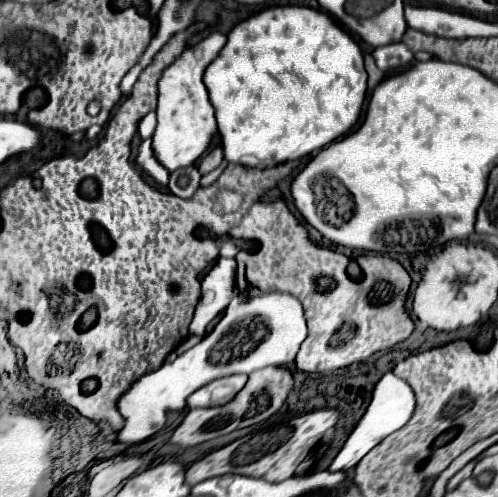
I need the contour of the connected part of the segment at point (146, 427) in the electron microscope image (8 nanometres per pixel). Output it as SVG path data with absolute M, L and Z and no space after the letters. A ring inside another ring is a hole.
M271 291L251 299L241 295L233 297L223 311L223 319L205 339L179 355L173 363L165 363L161 369L143 375L119 399L117 405L125 417L125 427L117 433L117 439L127 445L147 441L167 425L169 411L183 411L187 407L187 397L205 383L211 383L211 379L221 379L235 373L249 375L261 367L291 363L305 337L307 327L303 307L293 295Z

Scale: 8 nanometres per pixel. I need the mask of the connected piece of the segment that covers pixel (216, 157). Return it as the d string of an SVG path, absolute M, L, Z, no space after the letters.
M217 147L217 149L213 149L211 153L207 153L207 155L205 155L203 163L199 163L199 171L205 175L205 173L209 173L211 169L219 167L219 163L221 163L221 161L223 161L223 149L221 149L221 147Z

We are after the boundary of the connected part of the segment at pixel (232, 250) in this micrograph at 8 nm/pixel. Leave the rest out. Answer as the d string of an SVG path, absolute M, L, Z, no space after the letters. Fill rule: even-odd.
M230 238L219 240L217 245L219 247L219 256L221 257L235 257L240 251L240 247Z

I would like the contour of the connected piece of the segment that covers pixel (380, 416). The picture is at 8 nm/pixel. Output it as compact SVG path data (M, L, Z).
M385 373L379 383L373 389L373 399L365 411L365 415L361 417L361 421L357 423L357 427L353 429L353 433L347 437L343 449L337 453L331 471L347 471L353 469L353 465L369 451L373 449L377 443L381 443L387 435L399 431L401 427L405 427L405 423L409 423L411 415L415 411L415 395L413 389L399 377L395 377L393 373Z

